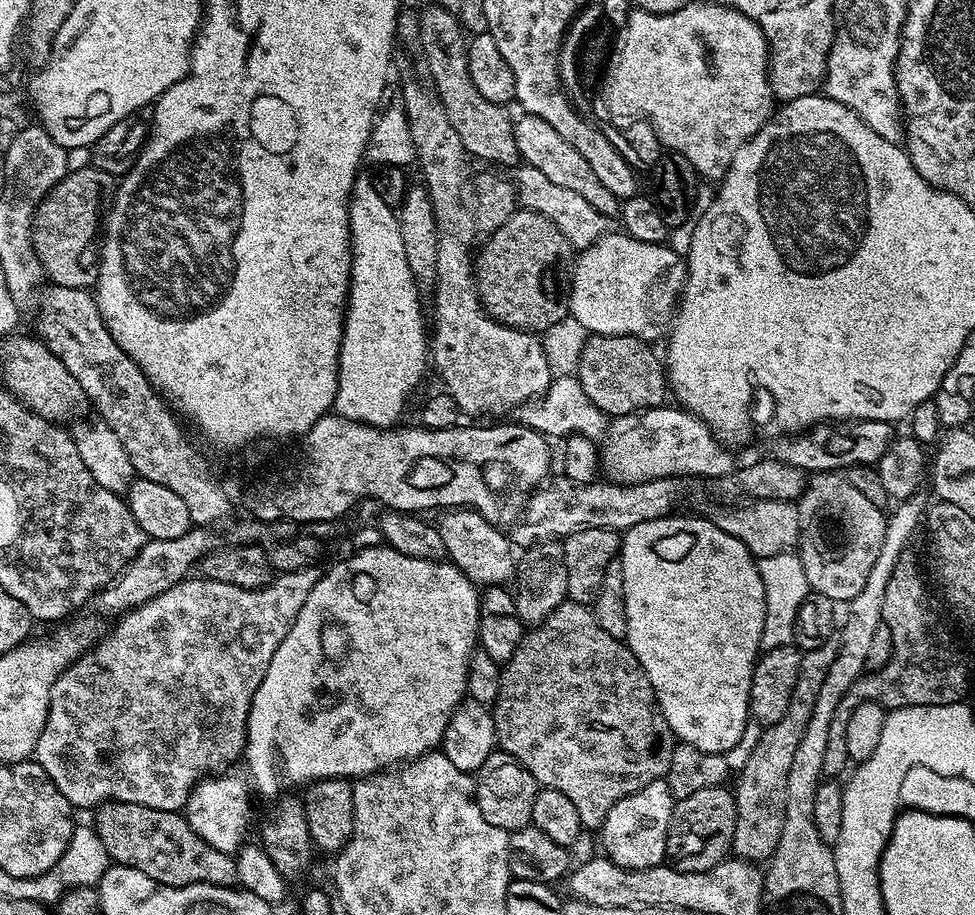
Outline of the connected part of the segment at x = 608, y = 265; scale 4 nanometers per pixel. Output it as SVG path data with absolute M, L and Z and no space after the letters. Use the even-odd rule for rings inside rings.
M612 230L607 236L603 236L598 242L594 242L594 246L583 249L575 257L572 266L572 293L568 299L568 311L571 319L577 320L582 327L585 328L585 333L594 336L633 336L639 340L647 340L649 342L656 342L656 339L667 337L672 321L676 314L678 301L681 292L684 290L684 277L686 275L686 260L685 257L680 256L674 249L670 248L667 243L651 244L650 242L638 242L634 238L630 238L623 231Z

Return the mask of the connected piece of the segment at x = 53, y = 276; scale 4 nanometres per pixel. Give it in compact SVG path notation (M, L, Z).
M89 166L77 172L69 172L62 178L62 182L58 182L58 186L48 191L46 198L37 206L36 217L32 219L32 241L44 267L44 275L51 283L86 289L95 285L100 273L98 237L102 232L102 213L105 211L106 202L111 201L117 183L117 177L106 174L106 170Z

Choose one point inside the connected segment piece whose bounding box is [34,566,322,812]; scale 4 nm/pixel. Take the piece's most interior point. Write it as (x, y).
(161, 703)

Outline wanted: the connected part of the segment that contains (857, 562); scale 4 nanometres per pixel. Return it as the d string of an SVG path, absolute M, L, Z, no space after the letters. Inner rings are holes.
M835 472L815 473L795 506L800 523L798 555L809 589L835 602L849 602L861 593L877 561L886 534L885 513Z

